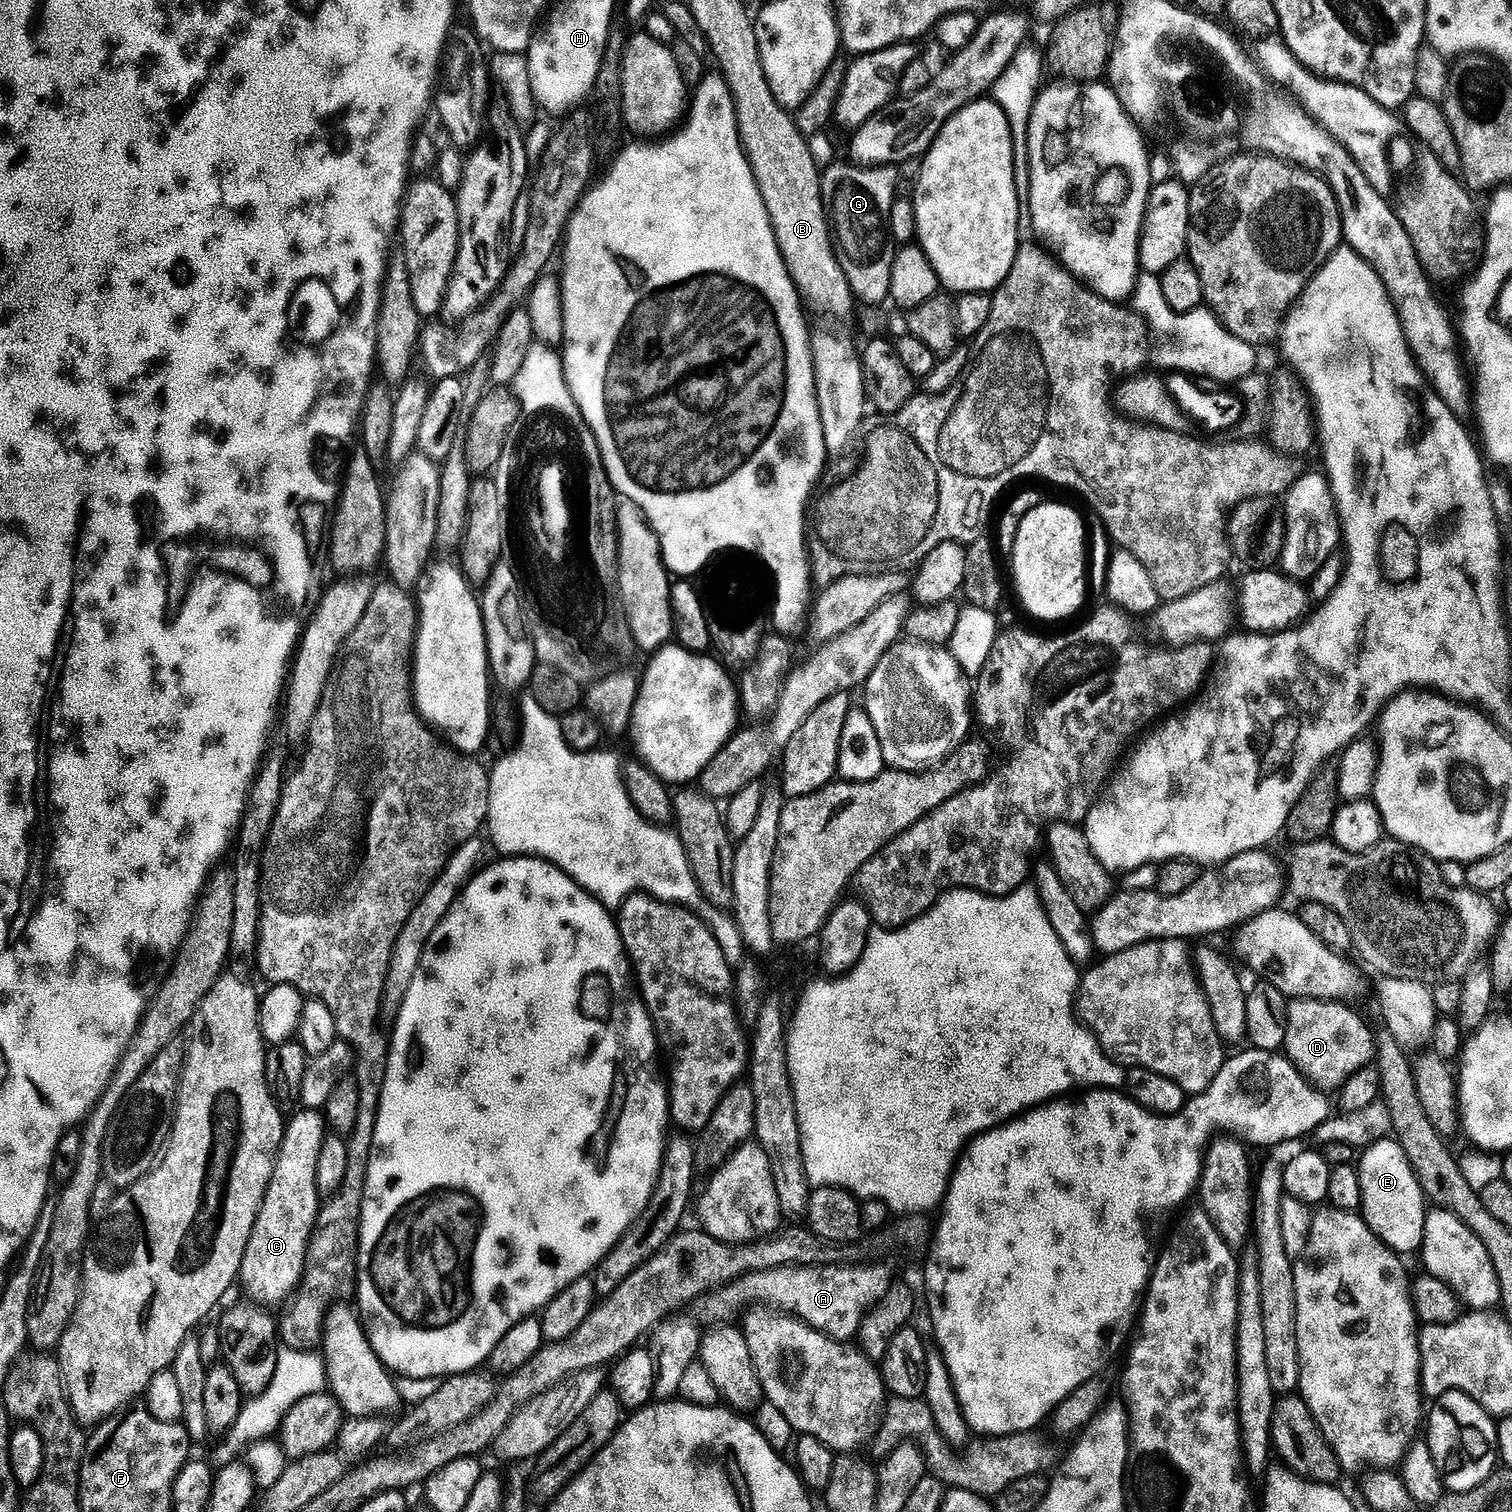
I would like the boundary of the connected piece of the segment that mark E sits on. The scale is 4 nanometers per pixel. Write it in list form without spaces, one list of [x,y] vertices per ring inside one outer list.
[[[1387,1136],[1363,1149],[1361,1156],[1357,1172],[1362,1184],[1360,1214],[1364,1221],[1371,1232],[1397,1255],[1417,1253],[1424,1245],[1426,1218],[1430,1210],[1405,1148],[1399,1139]]]

